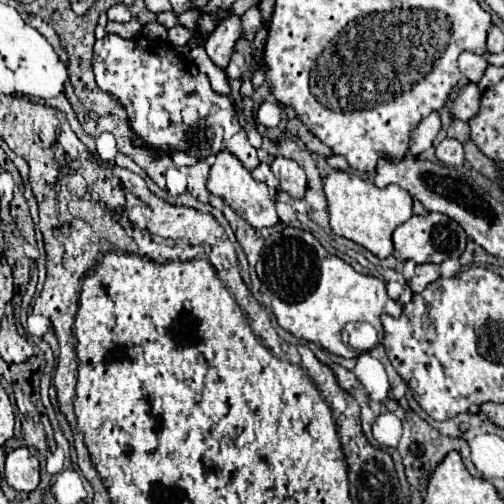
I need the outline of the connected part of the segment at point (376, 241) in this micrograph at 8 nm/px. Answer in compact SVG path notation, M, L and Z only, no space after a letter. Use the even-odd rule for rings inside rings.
M333 170L325 178L325 196L329 202L327 212L333 234L357 242L377 258L387 258L393 254L393 242L391 242L393 230L413 216L411 212L413 200L403 188L399 186L377 188L373 182L367 182L343 170Z

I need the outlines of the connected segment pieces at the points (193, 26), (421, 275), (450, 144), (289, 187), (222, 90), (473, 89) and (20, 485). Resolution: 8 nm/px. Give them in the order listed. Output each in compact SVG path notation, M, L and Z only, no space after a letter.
M189 10L189 12L183 12L183 14L179 16L179 24L185 26L187 30L195 32L195 30L199 28L199 18L201 18L201 14L203 14L203 10Z
M419 264L415 266L415 276L409 280L409 288L417 294L423 292L427 284L431 284L433 280L437 280L439 274L439 266L437 264Z
M445 138L437 148L435 148L437 160L441 160L447 166L461 168L463 166L463 146L457 140Z
M275 158L271 162L271 170L275 178L281 184L281 190L285 190L293 198L303 198L307 184L305 184L305 172L303 168L289 158Z
M203 46L193 48L191 54L189 54L189 58L191 58L191 60L197 64L197 68L209 78L211 88L215 88L215 92L219 92L221 96L231 96L231 88L229 88L229 80L227 80L225 72L209 60L209 56L205 54L205 48L203 48Z
M469 82L469 84L461 86L457 98L453 100L451 116L457 120L473 118L477 114L477 108L479 108L479 94L481 94L481 88L477 82Z
M17 448L7 454L5 480L17 492L33 492L39 486L39 460L27 448Z

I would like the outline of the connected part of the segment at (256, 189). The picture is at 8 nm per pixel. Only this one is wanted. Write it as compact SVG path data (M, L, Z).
M221 150L217 156L215 156L215 162L211 166L211 172L209 172L209 182L207 182L207 190L219 198L223 198L243 220L247 220L253 228L269 228L269 226L275 226L279 222L279 216L275 212L275 204L269 196L269 190L267 190L267 184L263 182L257 182L253 180L251 172L239 162L237 156L233 156L231 152L227 150Z

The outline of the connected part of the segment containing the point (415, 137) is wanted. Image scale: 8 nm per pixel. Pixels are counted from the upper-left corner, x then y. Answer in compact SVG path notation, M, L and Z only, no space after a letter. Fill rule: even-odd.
M433 112L433 114L429 114L427 118L423 118L423 120L415 126L415 130L411 132L409 150L411 150L413 154L421 154L423 150L431 148L431 144L433 144L433 140L435 140L435 136L437 136L439 130L441 130L441 120L439 120L439 114Z

